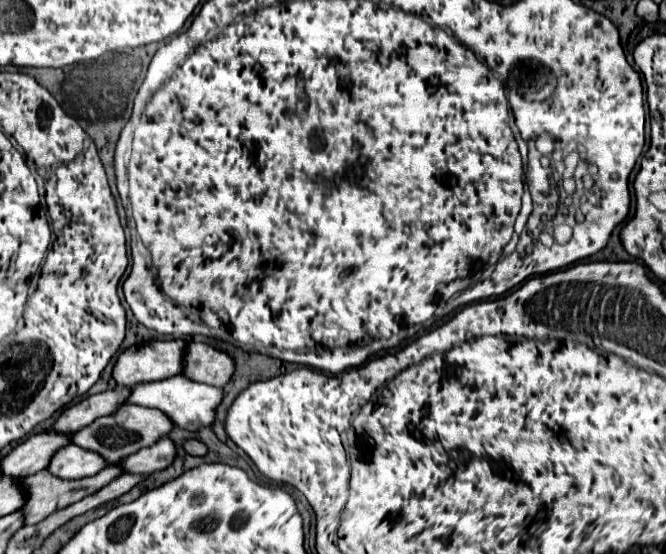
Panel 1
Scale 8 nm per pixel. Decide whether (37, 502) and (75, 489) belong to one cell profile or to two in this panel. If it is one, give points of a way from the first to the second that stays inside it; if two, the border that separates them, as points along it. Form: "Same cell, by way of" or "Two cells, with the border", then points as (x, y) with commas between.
Same cell, by way of (56, 491)

